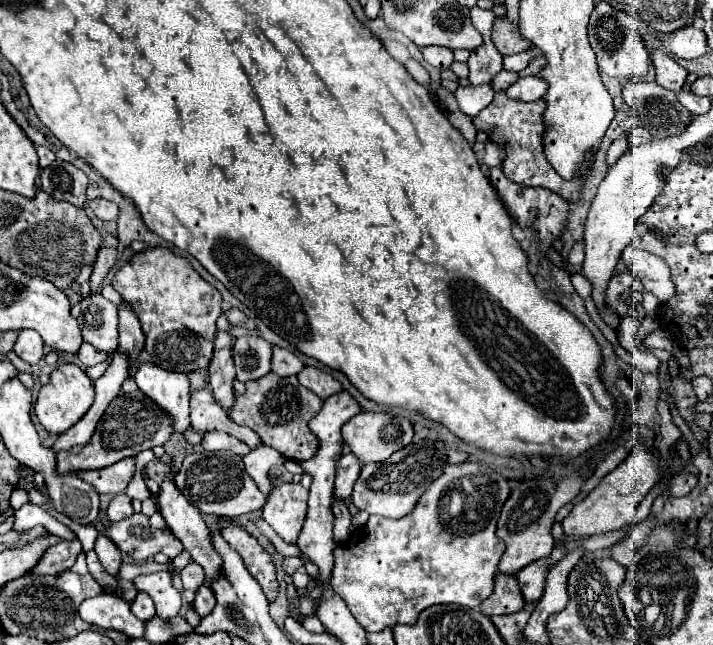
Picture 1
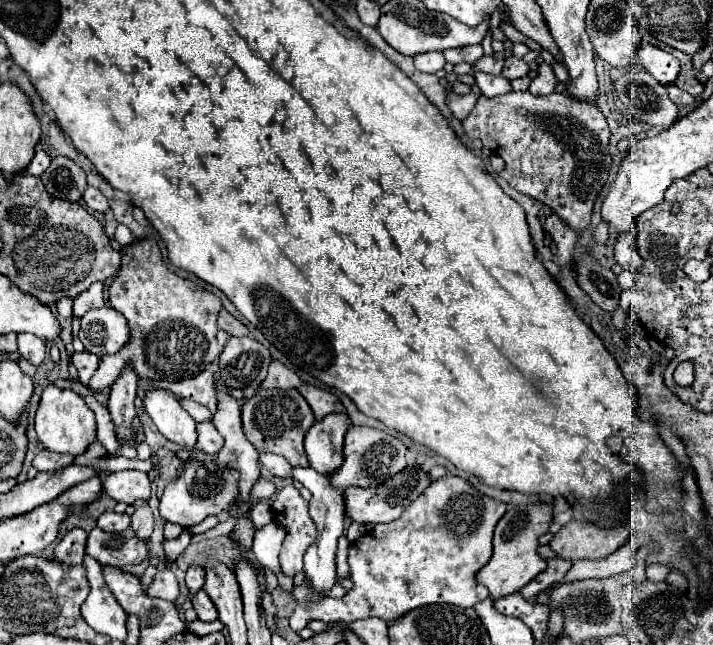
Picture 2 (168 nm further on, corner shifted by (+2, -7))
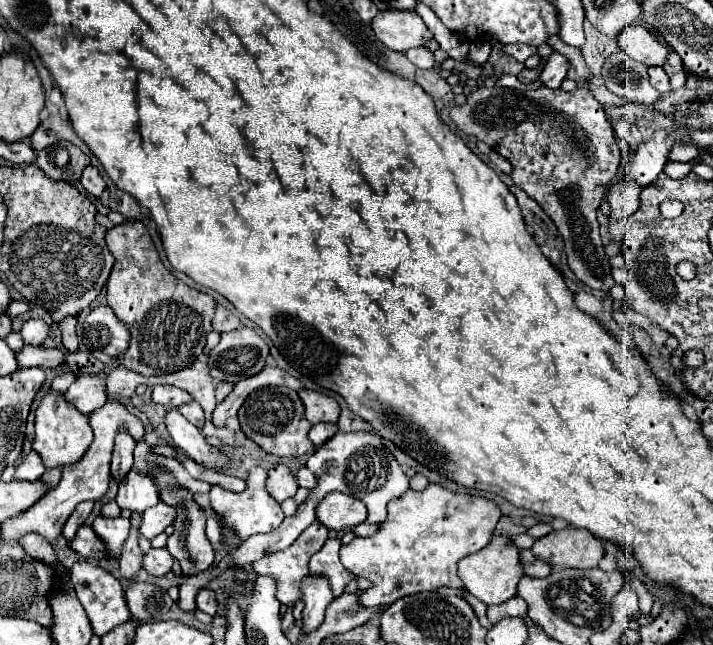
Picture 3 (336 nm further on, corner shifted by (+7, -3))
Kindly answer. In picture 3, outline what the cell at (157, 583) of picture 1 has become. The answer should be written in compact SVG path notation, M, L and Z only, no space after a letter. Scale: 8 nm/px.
M151 548L151 552L143 558L143 568L151 576L165 576L171 570L171 564L173 564L173 556L167 552L167 548L159 548L159 550Z

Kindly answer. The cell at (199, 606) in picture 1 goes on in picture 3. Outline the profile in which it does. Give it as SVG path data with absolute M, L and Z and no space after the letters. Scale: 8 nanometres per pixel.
M201 590L199 594L197 594L197 610L203 610L203 612L207 612L207 614L215 614L215 610L217 610L217 602L215 602L215 594L211 592L211 590Z

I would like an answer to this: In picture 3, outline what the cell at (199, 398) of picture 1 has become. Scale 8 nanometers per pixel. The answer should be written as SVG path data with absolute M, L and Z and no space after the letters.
M155 386L153 400L157 404L163 404L165 408L179 408L183 404L189 404L193 398L189 396L189 392L173 388L173 386Z

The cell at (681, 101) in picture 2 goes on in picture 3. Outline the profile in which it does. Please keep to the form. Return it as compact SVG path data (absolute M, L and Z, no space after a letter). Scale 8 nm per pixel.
M649 68L649 80L651 80L653 88L657 88L661 94L671 92L669 76L665 74L665 70L663 70L663 68Z

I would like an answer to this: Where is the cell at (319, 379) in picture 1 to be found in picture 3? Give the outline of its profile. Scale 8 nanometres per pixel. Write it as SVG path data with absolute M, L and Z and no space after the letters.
M299 390L299 398L305 404L305 418L311 424L317 422L337 422L339 418L339 404L335 402L335 398L315 392L315 390Z

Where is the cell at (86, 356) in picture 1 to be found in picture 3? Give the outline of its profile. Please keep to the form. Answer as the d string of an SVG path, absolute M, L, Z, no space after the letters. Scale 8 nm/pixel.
M27 344L23 346L21 352L17 352L17 362L21 368L33 368L33 366L43 366L43 368L57 368L65 362L65 356L59 348L29 348Z

